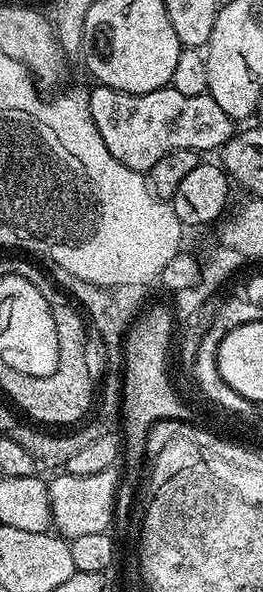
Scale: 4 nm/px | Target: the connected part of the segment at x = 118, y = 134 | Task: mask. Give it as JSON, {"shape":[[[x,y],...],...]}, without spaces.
{"shape":[[[97,84],[94,87],[89,90],[89,107],[95,128],[99,128],[107,152],[132,170],[148,172],[163,156],[180,150],[217,152],[233,139],[235,119],[227,116],[208,93],[183,96],[183,92],[166,88],[146,94],[128,94],[110,86]]]}

